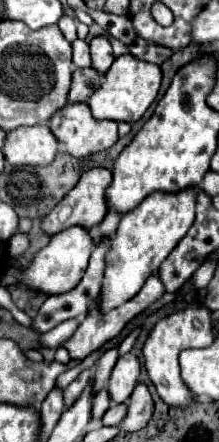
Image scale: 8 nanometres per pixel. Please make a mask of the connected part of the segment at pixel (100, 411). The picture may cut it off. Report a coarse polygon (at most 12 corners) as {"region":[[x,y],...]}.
{"region":[[102,389],[92,401],[92,419],[102,419],[110,397]]}

